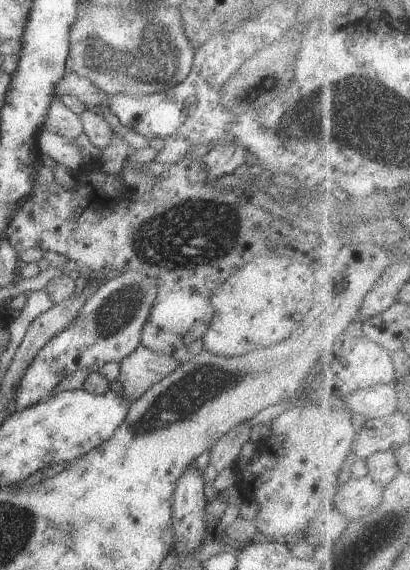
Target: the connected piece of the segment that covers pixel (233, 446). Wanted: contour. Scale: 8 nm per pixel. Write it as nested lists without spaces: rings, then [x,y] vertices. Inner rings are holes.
[[[243,422],[223,435],[210,449],[210,465],[213,465],[218,472],[226,467],[235,468],[237,455],[241,447],[250,440],[252,428],[249,422]]]

